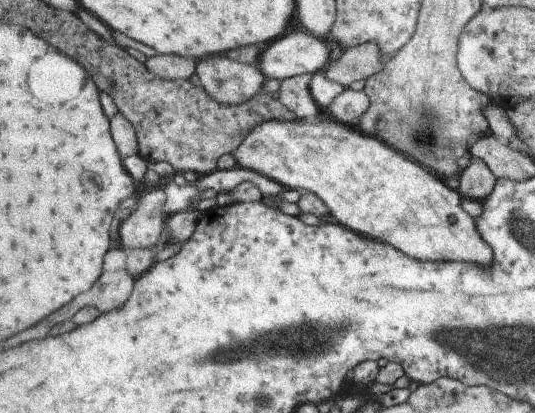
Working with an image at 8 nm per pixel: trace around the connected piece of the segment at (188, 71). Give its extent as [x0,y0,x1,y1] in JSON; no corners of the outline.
[147,54,197,80]

